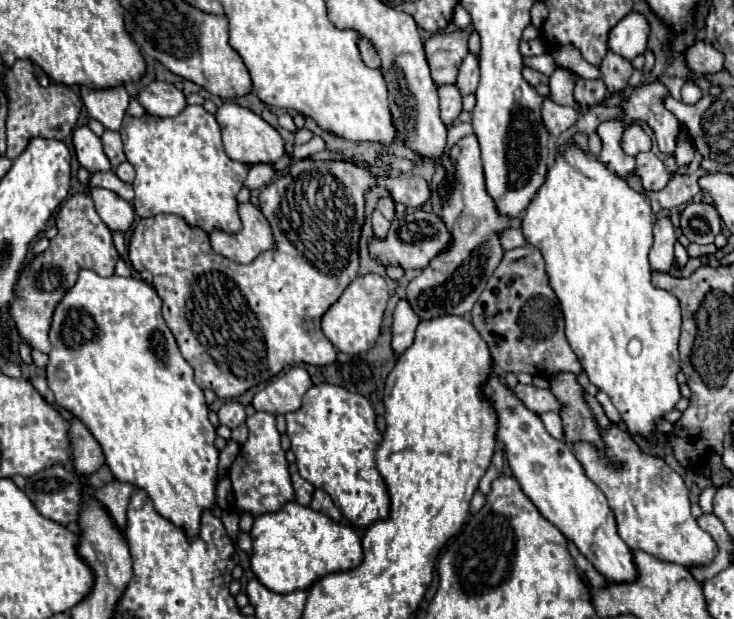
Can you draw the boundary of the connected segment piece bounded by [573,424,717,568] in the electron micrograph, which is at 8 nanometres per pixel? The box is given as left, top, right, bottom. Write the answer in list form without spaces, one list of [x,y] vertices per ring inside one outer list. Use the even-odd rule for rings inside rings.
[[[617,424],[609,432],[601,432],[607,450],[601,456],[591,444],[577,442],[573,446],[577,460],[583,464],[585,474],[603,490],[611,510],[617,518],[619,536],[631,550],[643,550],[657,560],[681,564],[687,568],[707,566],[717,556],[717,544],[691,514],[689,492],[683,478],[673,472],[661,458],[641,452],[629,432]],[[609,462],[623,462],[623,468],[611,470]]]

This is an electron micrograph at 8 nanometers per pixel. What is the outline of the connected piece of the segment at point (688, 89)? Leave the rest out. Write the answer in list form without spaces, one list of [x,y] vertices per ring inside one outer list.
[[[685,82],[683,84],[683,88],[681,88],[682,102],[685,102],[685,104],[695,104],[701,96],[703,96],[703,90],[697,84],[693,84],[693,82]]]

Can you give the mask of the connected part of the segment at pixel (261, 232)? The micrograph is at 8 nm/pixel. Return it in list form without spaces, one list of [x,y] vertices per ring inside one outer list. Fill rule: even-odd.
[[[251,202],[239,204],[239,216],[243,222],[241,232],[225,234],[215,230],[209,234],[209,238],[217,254],[239,264],[251,264],[261,252],[275,248],[275,238],[267,218]]]

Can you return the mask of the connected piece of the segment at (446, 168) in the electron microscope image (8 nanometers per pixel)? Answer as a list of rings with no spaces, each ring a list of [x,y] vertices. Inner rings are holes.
[[[477,136],[461,138],[441,164],[437,164],[431,180],[431,208],[441,218],[451,234],[445,250],[441,250],[421,276],[413,278],[407,286],[407,300],[419,318],[435,318],[443,314],[469,314],[495,268],[503,260],[501,234],[517,220],[497,210],[495,200],[485,188],[485,174]]]

